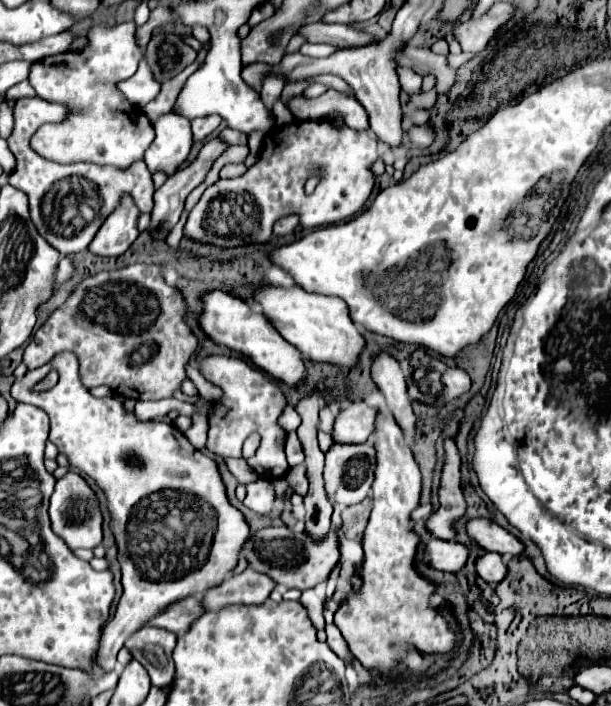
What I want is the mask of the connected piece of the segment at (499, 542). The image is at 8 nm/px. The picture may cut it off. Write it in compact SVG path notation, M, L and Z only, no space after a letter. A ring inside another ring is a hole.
M473 518L467 522L465 530L467 536L487 552L519 556L523 550L523 544L491 518Z

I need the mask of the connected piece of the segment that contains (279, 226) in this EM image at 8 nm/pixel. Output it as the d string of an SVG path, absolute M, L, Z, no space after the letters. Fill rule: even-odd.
M287 216L287 218L281 218L275 222L273 226L273 233L277 236L285 236L285 234L291 234L295 228L297 228L297 216Z

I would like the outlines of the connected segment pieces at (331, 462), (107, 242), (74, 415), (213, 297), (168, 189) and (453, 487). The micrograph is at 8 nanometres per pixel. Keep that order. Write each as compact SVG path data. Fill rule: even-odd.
M333 444L325 452L325 468L323 468L323 480L325 480L325 492L331 504L341 506L353 506L359 504L373 484L373 472L375 472L375 448L369 444Z
M123 194L119 206L111 212L107 222L103 222L103 226L91 240L89 250L97 256L121 256L139 236L139 216L141 212L135 210L135 202L131 202L131 198Z
M59 354L55 356L53 364L29 370L21 380L15 380L11 386L11 396L17 402L27 402L45 410L45 414L51 418L49 440L59 448L61 454L67 456L71 466L95 480L109 502L109 528L119 550L117 560L123 574L123 596L117 604L117 614L103 626L103 638L99 642L99 650L95 652L95 666L91 666L89 674L111 672L115 666L115 656L125 640L147 620L159 614L159 610L181 598L187 598L193 592L205 592L233 574L233 568L239 560L239 550L249 538L249 524L245 522L245 516L227 500L225 484L213 458L209 466L209 456L195 450L183 432L179 432L173 424L139 422L133 414L125 412L117 398L91 396L91 392L79 380L79 364L75 354ZM51 368L59 372L59 382L43 392L33 390L33 376L47 376ZM131 458L139 460L139 466L133 466Z
M223 290L205 292L201 296L201 312L199 312L199 328L217 344L223 344L239 354L251 358L251 362L265 370L269 376L283 380L289 386L299 384L305 378L305 362L295 346L291 346L283 336L267 322L261 312L253 312L247 302L237 296L231 296Z
M217 136L217 138L209 140L209 142L205 142L203 148L199 150L197 158L195 158L189 166L181 168L181 170L175 172L173 176L169 176L167 182L155 192L155 206L153 206L153 214L151 214L151 226L149 226L149 230L153 232L151 236L153 236L155 240L165 240L165 238L167 238L169 230L175 226L175 222L179 220L179 216L181 216L181 212L183 212L183 204L185 204L187 194L189 194L195 186L199 186L199 184L205 180L205 176L207 176L207 172L211 170L211 166L215 164L215 160L217 160L227 148L229 148L229 144L223 142L221 136Z
M451 438L443 442L445 464L439 482L439 508L427 518L425 528L439 540L455 540L453 522L465 514L465 498L461 492L461 474L459 474L459 454Z

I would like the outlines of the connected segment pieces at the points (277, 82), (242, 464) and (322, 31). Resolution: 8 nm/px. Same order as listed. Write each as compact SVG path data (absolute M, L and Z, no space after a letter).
M275 76L263 80L263 86L261 86L261 98L263 98L263 102L265 102L267 108L273 108L273 102L275 102L275 98L281 94L283 86L285 86L285 82L283 82L281 78L275 78Z
M224 458L224 460L229 471L235 476L240 484L246 485L259 478L259 475L248 466L244 458Z
M319 22L319 24L309 24L307 28L303 26L299 32L305 34L309 42L323 42L337 48L359 48L375 42L371 34L355 30L351 24Z

